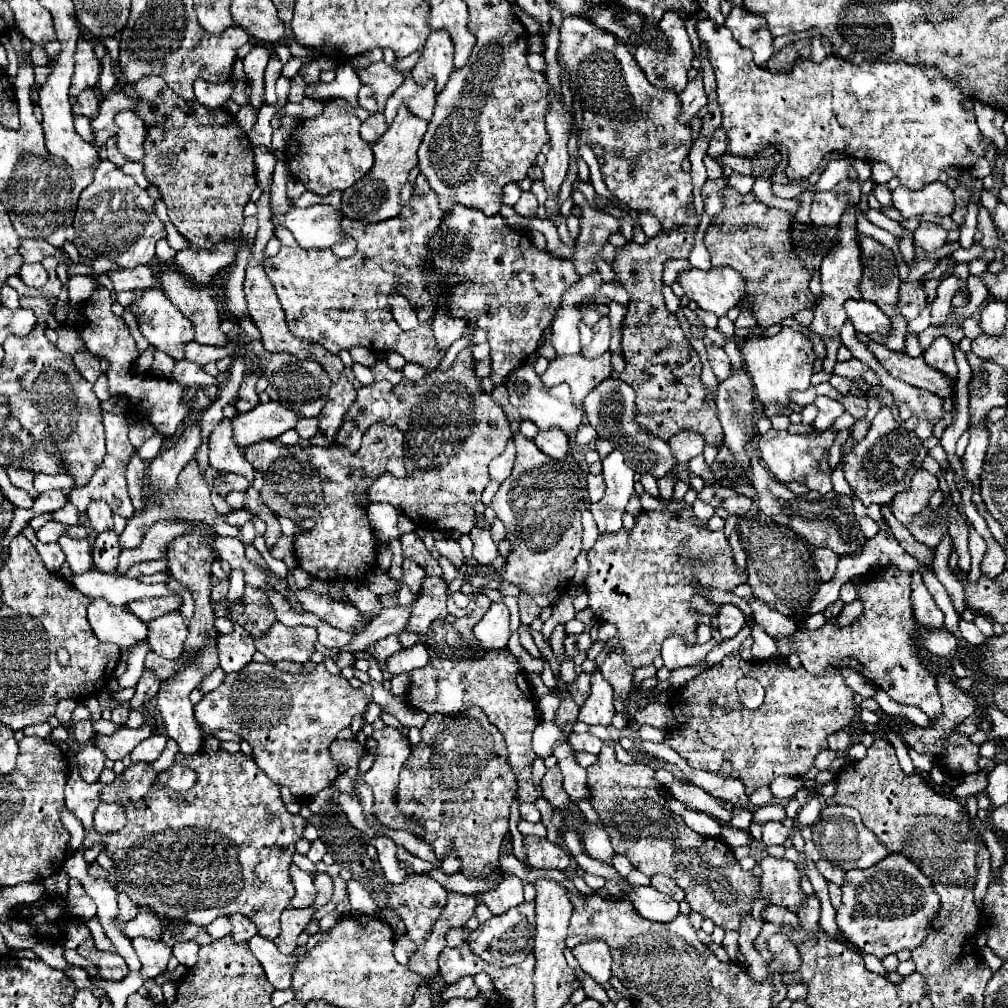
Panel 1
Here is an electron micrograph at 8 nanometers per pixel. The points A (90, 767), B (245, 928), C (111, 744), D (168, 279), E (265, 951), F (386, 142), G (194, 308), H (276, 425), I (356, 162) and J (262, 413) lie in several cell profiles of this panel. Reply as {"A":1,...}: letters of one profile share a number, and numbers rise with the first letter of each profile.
{"A":1,"B":2,"C":3,"D":4,"E":5,"F":6,"G":4,"H":7,"I":8,"J":7}

